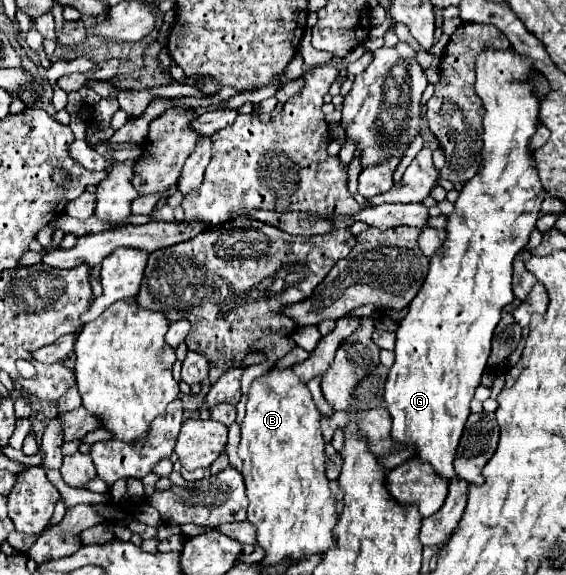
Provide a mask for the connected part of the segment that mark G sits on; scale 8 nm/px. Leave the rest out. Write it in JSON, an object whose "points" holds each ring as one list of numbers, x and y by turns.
{"points":[[484,50,478,60,476,60,476,94,482,98,482,106,486,110,484,114,484,148,482,148,482,162,480,162,480,170,478,174,468,180,456,200,456,208,454,212,450,214,450,220,446,224,446,232,448,232,448,238,446,242,442,244,442,248,438,250,436,256,430,258,430,270,426,274,426,280,422,284,422,288,418,290,416,298,410,302,410,312,404,320,400,320,400,326,398,326,398,332,396,332,396,348,394,348,394,354,396,354,396,362,394,366,390,368,388,372,388,378,386,378,386,386,384,386,384,406,388,408,390,416,392,416,392,442,394,444,400,444,400,446,406,446,406,448,414,448,416,454,414,458,416,460,422,460,422,462,428,462,434,472,452,482,456,478,454,474,454,454,456,454,456,448,458,448,458,442,460,442,460,436,462,436,462,430,464,430,464,424,466,424,466,418,470,414,470,400,474,398,474,390,480,386,480,378,484,374,484,368,486,368,486,362,488,362,488,356,490,356,490,342,492,342,492,334,494,334,494,328,496,324,500,322,500,312,506,304,510,304,514,300,514,294,512,294,512,262,514,262,514,256,528,244,528,238,530,238,530,232,538,220,538,214,540,214,540,204,542,200,546,198,546,190,538,178,538,172,536,172,536,166,534,166,534,158,532,154,528,154,528,140,530,136,536,132,536,124,538,124,538,100,532,96,532,86,528,84,528,76,530,72,534,70,534,65,530,58,520,56,516,52,498,52,498,50]]}

